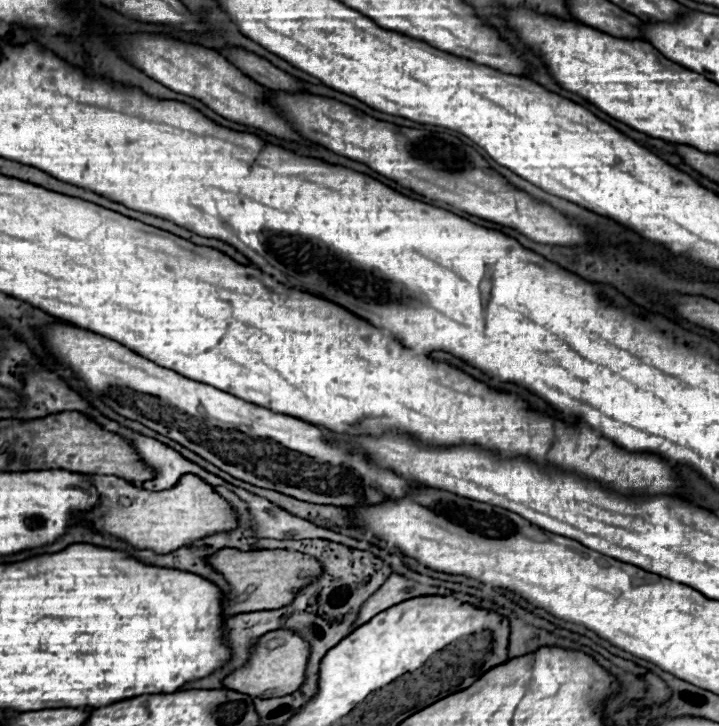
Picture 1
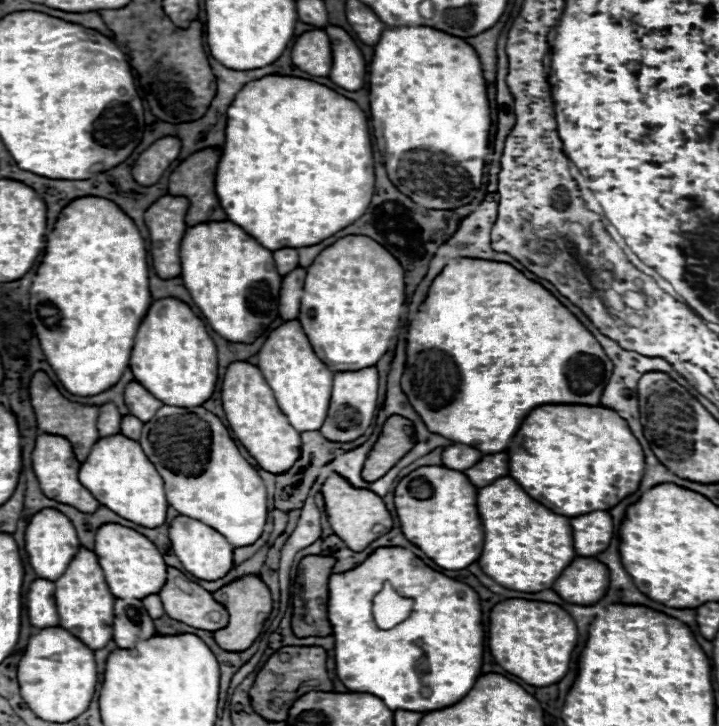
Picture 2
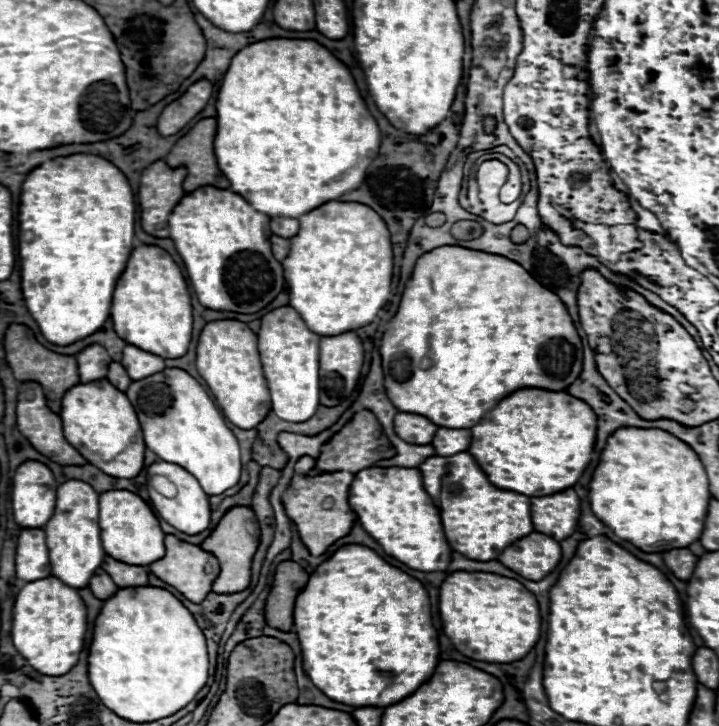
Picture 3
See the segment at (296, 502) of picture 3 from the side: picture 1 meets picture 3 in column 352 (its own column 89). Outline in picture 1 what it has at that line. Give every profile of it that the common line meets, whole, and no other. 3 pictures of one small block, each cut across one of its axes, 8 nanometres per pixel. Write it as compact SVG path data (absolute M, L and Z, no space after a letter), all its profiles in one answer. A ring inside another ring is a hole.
M88 474L88 480L96 486L100 502L94 510L80 514L78 520L88 522L92 528L106 536L122 538L136 548L148 548L158 554L168 554L200 538L230 532L238 526L234 508L226 504L226 500L218 492L214 492L210 484L192 474L184 474L174 488L160 492L136 488L126 480L104 474Z

